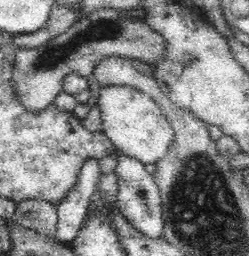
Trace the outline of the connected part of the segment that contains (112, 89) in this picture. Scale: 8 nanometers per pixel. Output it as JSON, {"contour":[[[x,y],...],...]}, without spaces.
{"contour":[[[109,86],[101,90],[99,104],[105,136],[111,138],[115,148],[143,164],[157,164],[161,158],[165,158],[165,154],[169,154],[175,142],[175,130],[151,96],[129,86]]]}

